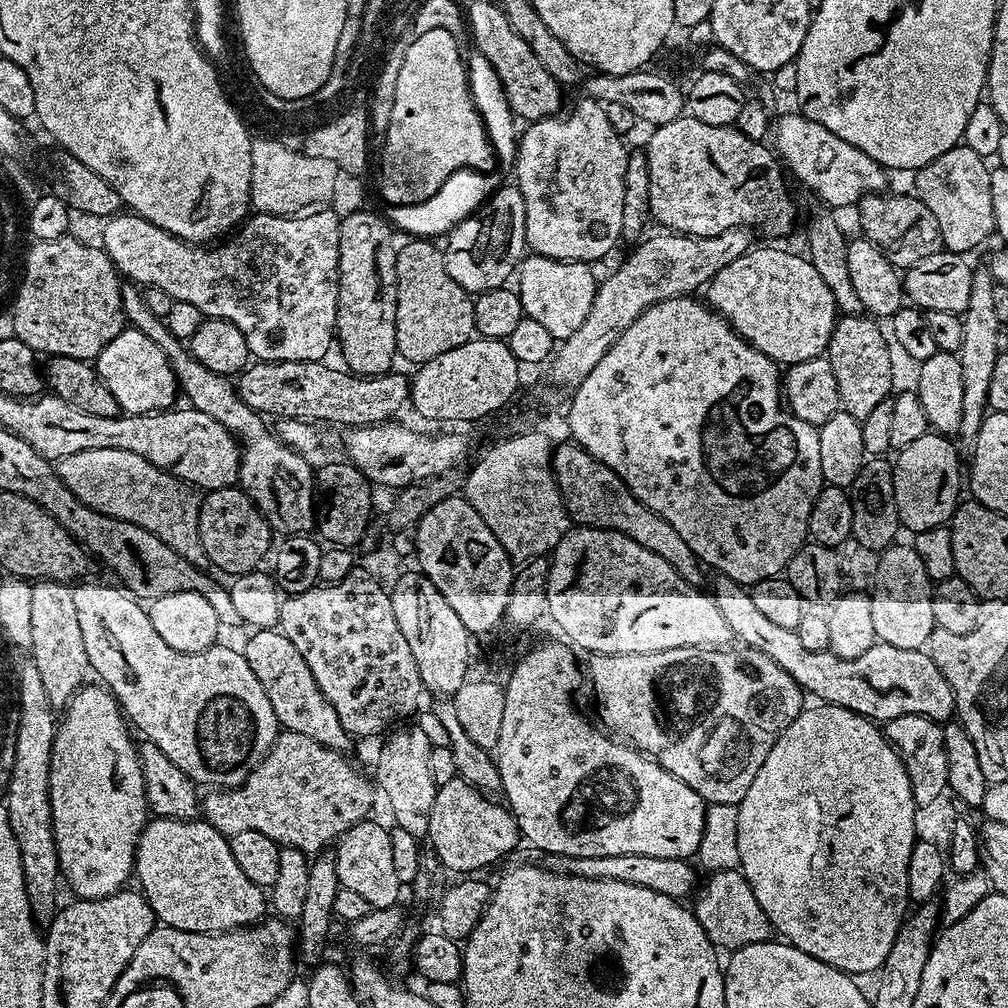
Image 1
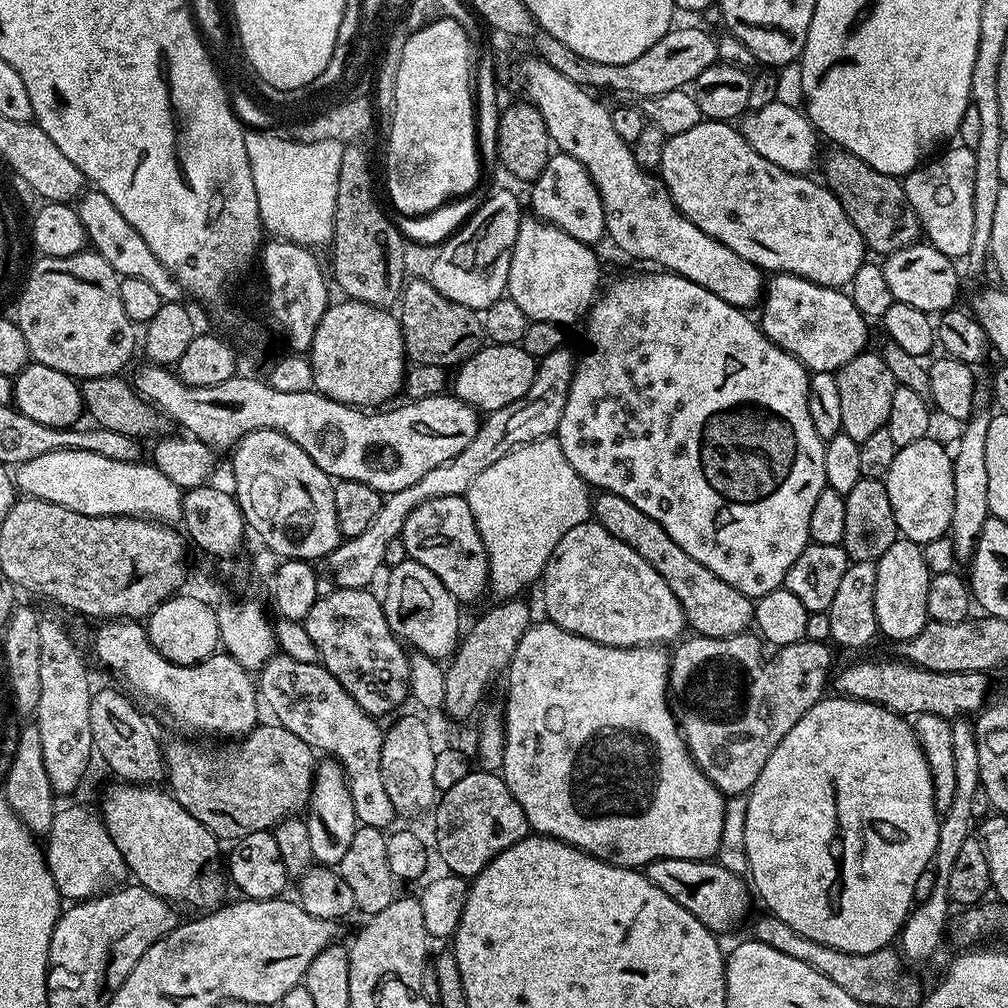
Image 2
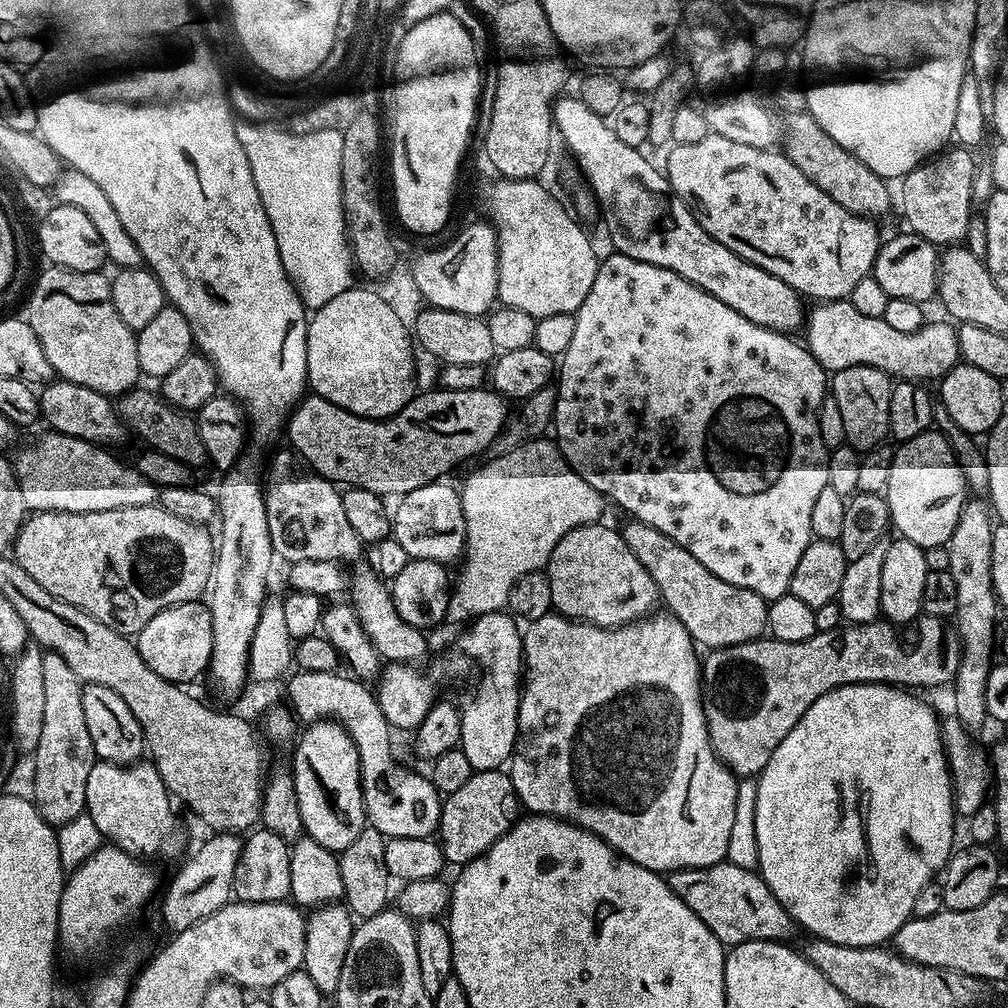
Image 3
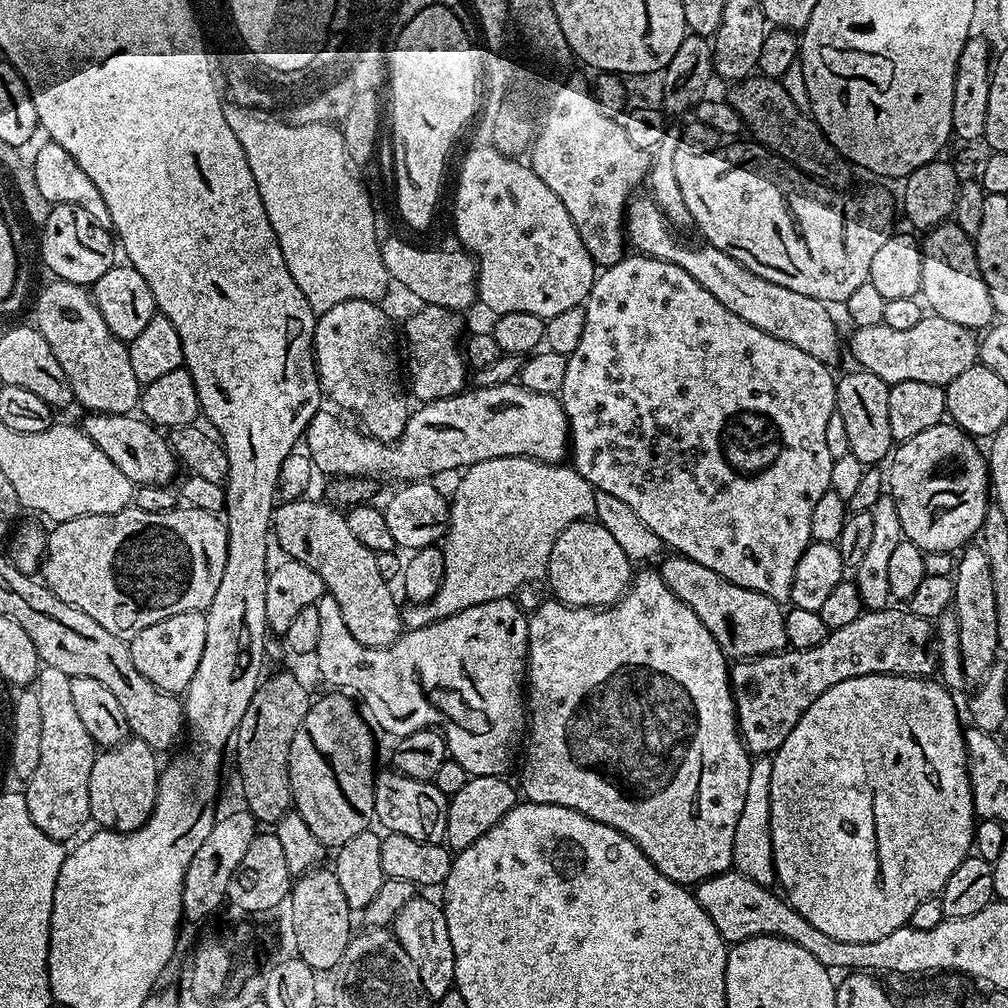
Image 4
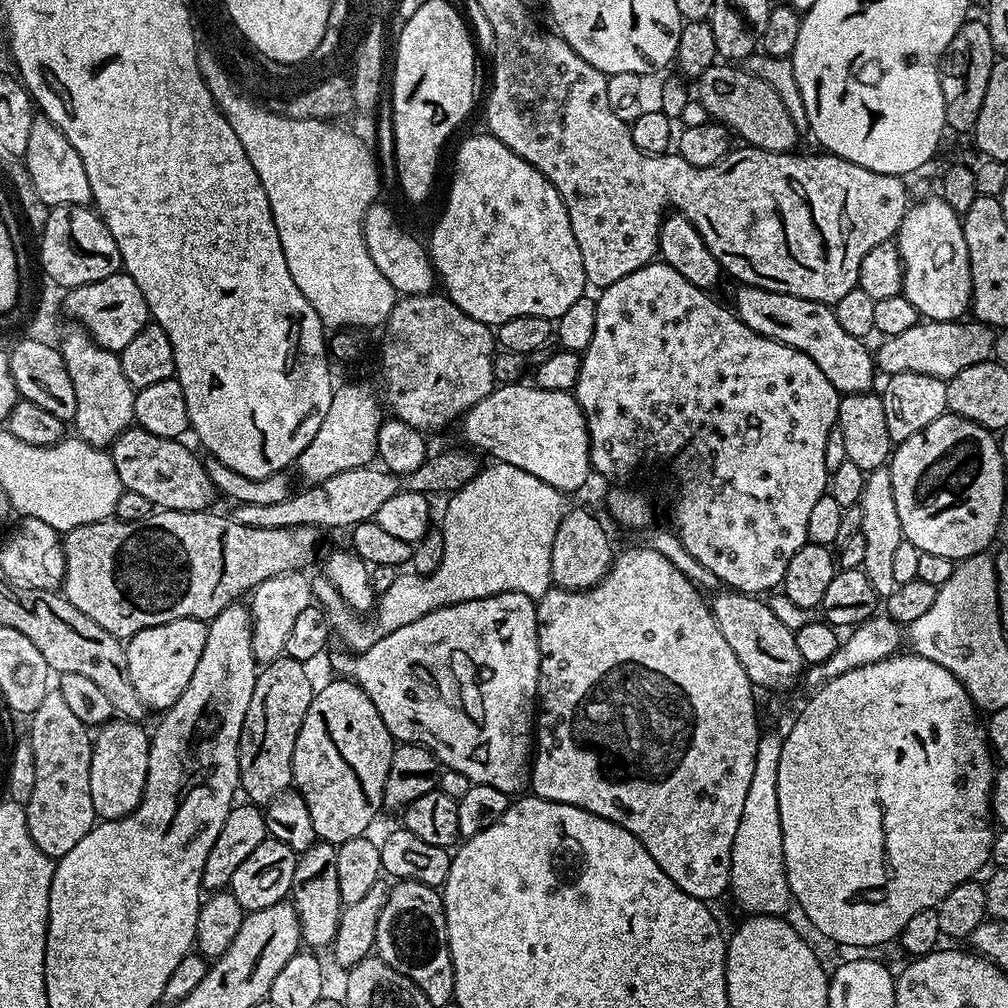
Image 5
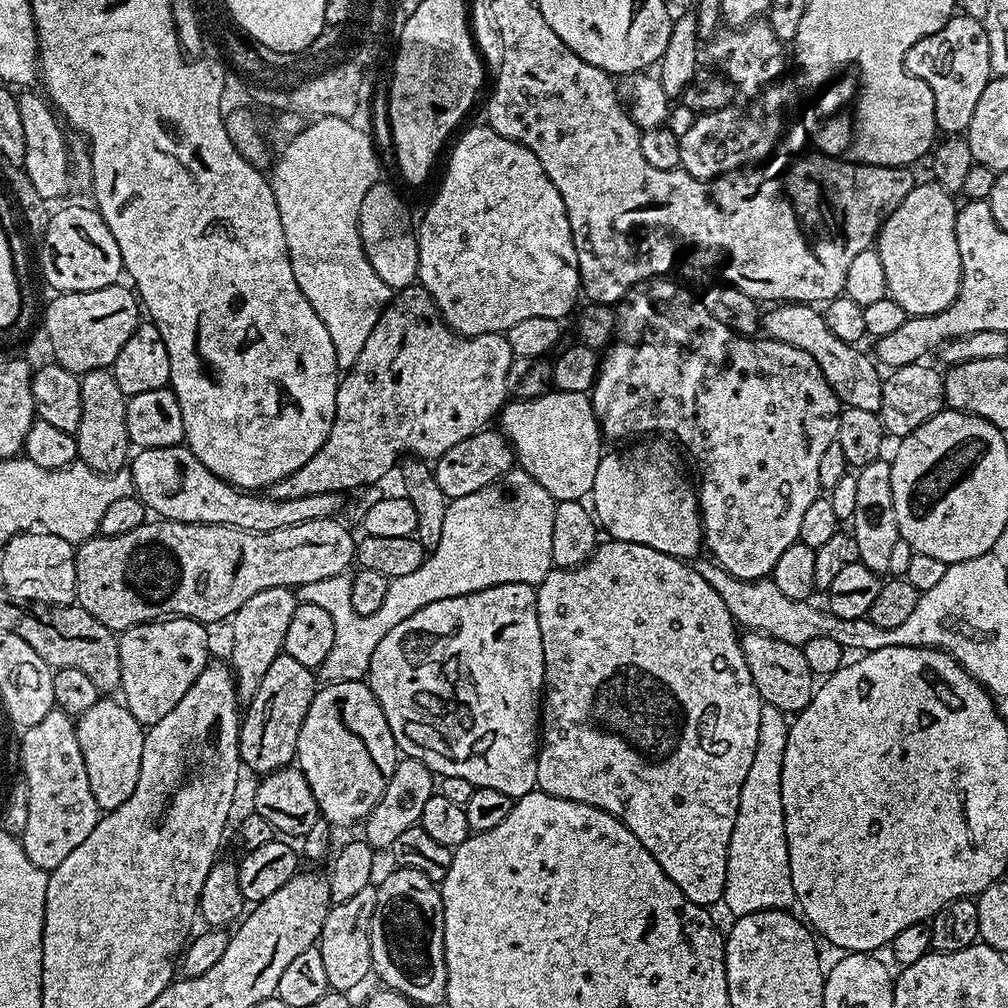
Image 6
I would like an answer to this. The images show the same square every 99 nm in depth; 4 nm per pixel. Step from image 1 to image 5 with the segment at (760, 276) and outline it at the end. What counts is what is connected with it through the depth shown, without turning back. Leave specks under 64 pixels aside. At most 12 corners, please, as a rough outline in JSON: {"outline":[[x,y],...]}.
{"outline":[[963,319],[930,320],[874,352],[888,376],[947,382],[992,360],[997,333]]}

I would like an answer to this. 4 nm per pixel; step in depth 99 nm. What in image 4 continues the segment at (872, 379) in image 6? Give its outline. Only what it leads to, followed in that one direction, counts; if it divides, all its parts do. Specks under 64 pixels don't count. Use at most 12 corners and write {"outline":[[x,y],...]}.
{"outline":[[651,198],[626,208],[637,253],[678,265],[730,314],[836,366],[825,301],[683,244]]}

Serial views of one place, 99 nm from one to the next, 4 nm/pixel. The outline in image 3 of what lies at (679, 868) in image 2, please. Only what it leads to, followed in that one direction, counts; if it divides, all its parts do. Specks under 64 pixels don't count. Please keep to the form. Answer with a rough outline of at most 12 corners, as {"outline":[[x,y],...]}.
{"outline":[[759,871],[667,873],[725,946],[788,942],[798,925]]}

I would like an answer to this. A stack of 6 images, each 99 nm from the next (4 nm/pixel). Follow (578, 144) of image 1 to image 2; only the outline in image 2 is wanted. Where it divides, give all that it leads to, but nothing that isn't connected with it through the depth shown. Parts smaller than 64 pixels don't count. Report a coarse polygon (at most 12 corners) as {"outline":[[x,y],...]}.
{"outline":[[553,153],[530,189],[533,215],[584,244],[605,237],[589,170]]}

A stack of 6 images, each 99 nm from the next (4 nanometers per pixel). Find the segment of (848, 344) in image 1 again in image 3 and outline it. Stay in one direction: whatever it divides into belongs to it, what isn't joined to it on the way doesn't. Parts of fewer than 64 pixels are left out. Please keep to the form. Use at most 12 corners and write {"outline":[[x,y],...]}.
{"outline":[[874,366],[831,373],[847,447],[889,435],[893,377]]}

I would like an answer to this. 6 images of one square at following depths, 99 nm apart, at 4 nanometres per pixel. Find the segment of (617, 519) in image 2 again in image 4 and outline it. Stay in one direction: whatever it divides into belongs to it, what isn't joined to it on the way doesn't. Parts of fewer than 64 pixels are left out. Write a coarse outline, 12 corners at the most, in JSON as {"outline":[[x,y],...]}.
{"outline":[[679,554],[658,571],[725,656],[785,651],[781,601]]}

